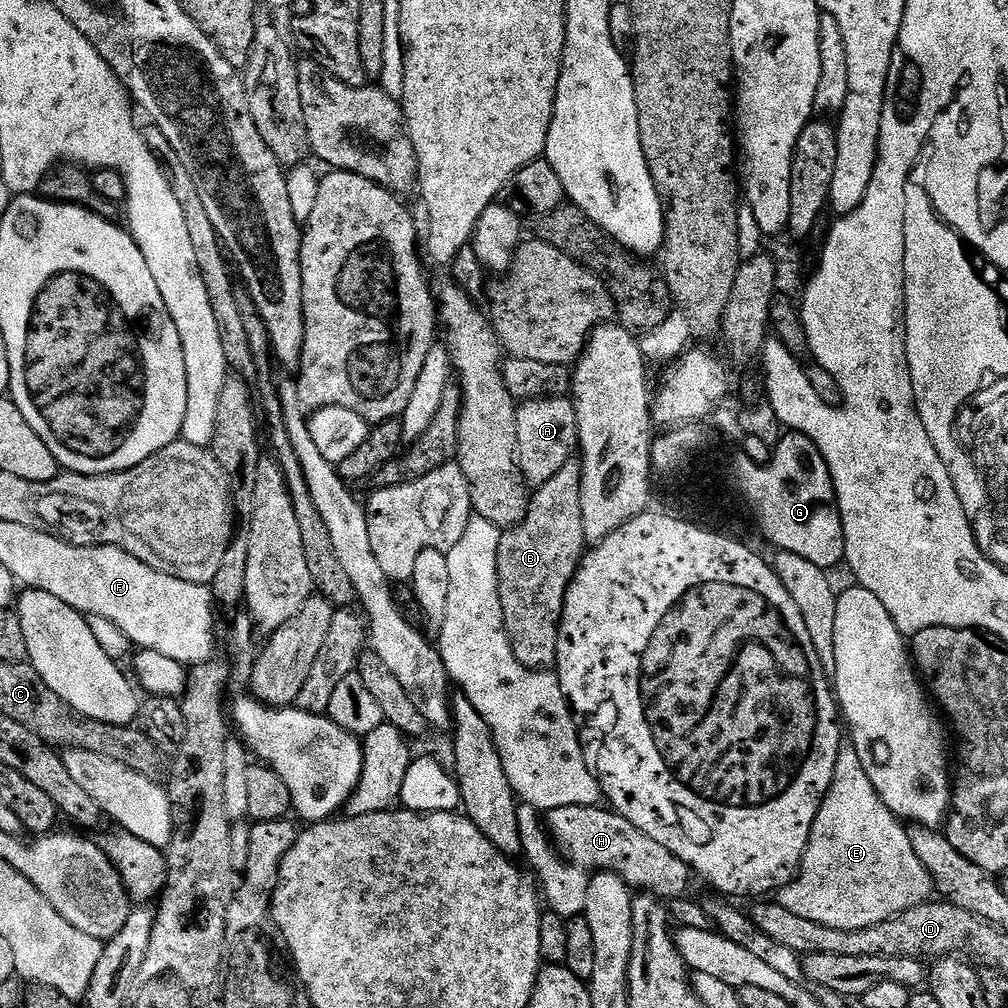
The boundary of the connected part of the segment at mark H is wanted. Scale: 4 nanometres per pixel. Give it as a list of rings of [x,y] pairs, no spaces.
[[[562,806],[558,810],[547,813],[546,827],[560,855],[576,868],[615,872],[628,883],[629,888],[655,896],[665,902],[689,895],[688,883],[694,880],[694,876],[688,865],[683,864],[674,854],[670,854],[666,846],[658,846],[654,838],[642,834],[638,826],[626,822],[626,818],[622,818],[614,810],[604,806]]]

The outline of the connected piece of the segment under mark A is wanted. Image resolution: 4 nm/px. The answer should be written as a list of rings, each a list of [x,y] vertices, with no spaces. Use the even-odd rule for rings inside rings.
[[[544,396],[541,400],[525,400],[516,409],[518,418],[518,446],[516,459],[520,472],[529,485],[539,486],[550,482],[562,466],[577,455],[580,435],[576,421],[576,406],[562,396]]]

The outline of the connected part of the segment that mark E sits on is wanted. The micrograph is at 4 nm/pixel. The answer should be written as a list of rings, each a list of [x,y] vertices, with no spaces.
[[[851,746],[841,747],[830,790],[824,795],[818,818],[814,818],[812,823],[804,861],[793,880],[779,889],[779,904],[786,906],[786,910],[791,910],[793,914],[810,918],[810,922],[822,922],[822,926],[834,926],[838,930],[862,930],[931,901],[934,896],[932,875],[926,866],[922,866],[922,862],[918,862],[918,854],[914,854],[908,834],[909,829],[900,817],[888,809],[886,802],[882,802],[866,770],[862,770],[862,758],[858,758],[858,750]]]

